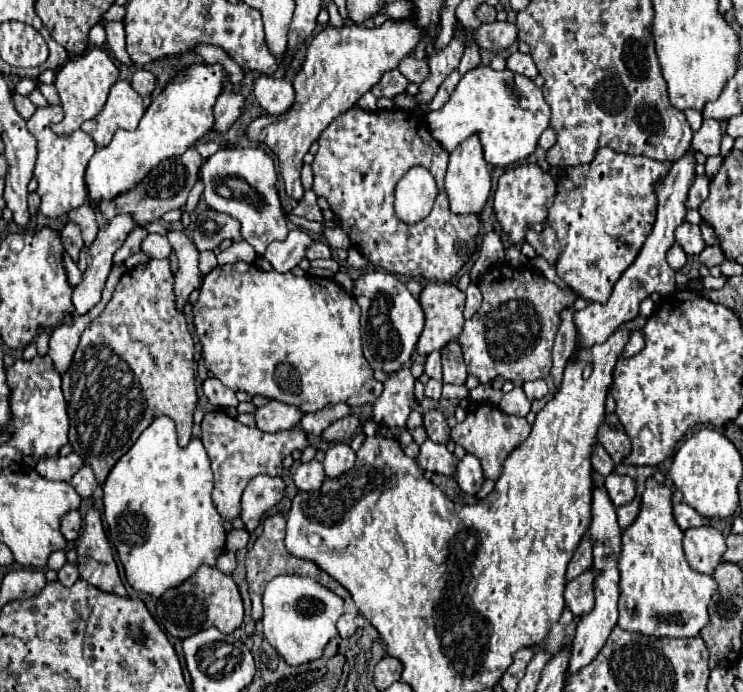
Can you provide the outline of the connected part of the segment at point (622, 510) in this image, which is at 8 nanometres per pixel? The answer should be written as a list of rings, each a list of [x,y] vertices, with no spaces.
[[[640,492],[636,494],[636,498],[634,498],[630,504],[624,504],[624,506],[616,508],[618,524],[620,524],[620,528],[622,528],[622,530],[624,530],[624,528],[628,528],[628,526],[634,522],[634,518],[638,516],[638,510],[640,510]]]

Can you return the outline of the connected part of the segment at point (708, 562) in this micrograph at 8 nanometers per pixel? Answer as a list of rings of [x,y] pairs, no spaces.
[[[710,524],[700,528],[688,528],[684,532],[684,552],[688,564],[696,572],[714,574],[714,568],[722,562],[722,554],[726,552],[724,536]]]

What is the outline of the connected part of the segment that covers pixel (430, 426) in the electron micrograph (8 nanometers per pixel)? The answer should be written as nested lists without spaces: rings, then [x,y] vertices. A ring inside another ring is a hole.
[[[428,410],[424,414],[424,428],[428,432],[428,438],[438,444],[446,444],[450,440],[450,428],[446,424],[444,414],[438,410]]]

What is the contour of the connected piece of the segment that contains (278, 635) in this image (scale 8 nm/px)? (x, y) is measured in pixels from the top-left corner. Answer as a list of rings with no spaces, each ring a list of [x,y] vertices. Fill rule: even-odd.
[[[290,574],[276,576],[264,590],[264,636],[290,666],[314,662],[322,656],[328,640],[338,634],[336,622],[344,614],[344,608],[346,602],[342,598],[338,598],[334,592],[320,586],[312,578]]]

